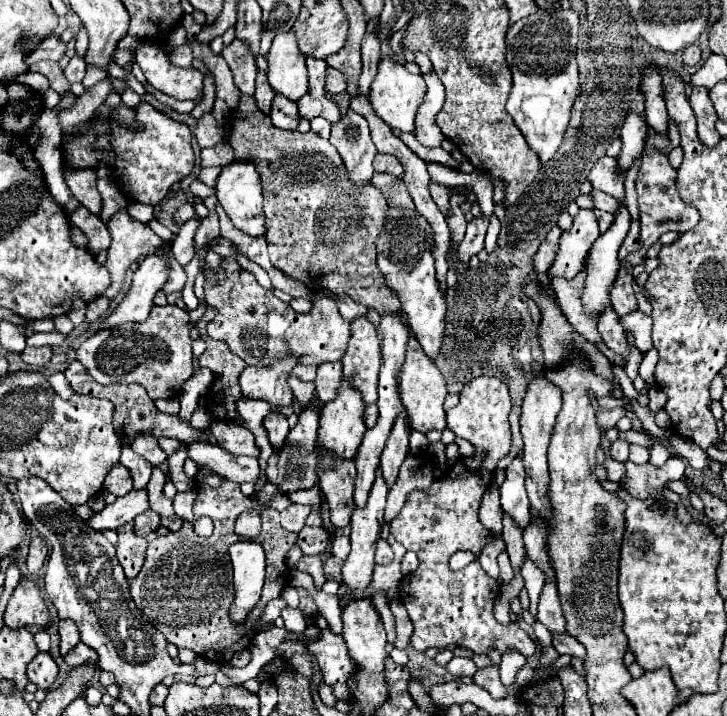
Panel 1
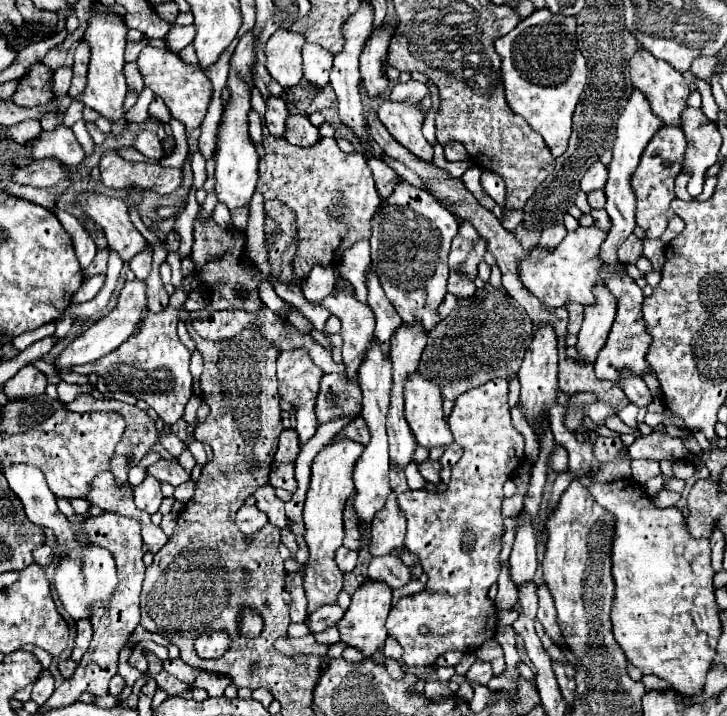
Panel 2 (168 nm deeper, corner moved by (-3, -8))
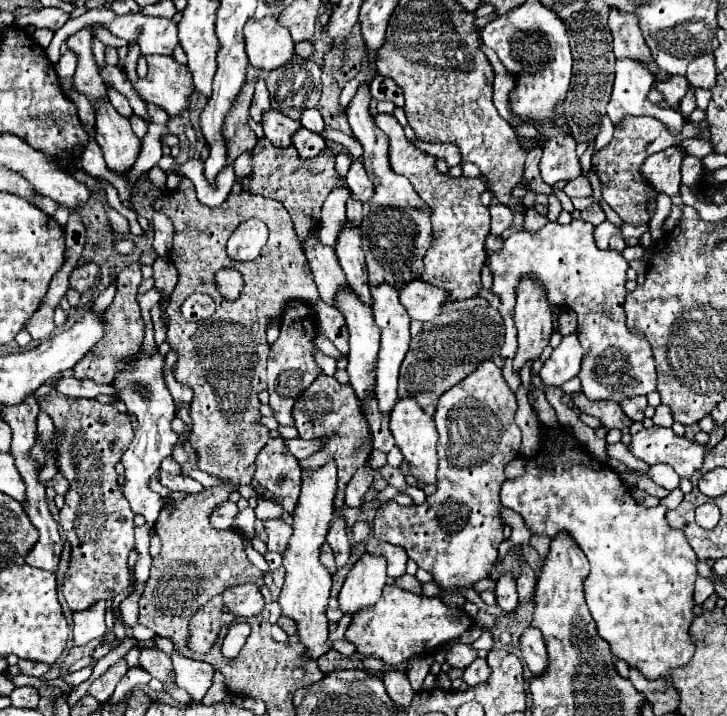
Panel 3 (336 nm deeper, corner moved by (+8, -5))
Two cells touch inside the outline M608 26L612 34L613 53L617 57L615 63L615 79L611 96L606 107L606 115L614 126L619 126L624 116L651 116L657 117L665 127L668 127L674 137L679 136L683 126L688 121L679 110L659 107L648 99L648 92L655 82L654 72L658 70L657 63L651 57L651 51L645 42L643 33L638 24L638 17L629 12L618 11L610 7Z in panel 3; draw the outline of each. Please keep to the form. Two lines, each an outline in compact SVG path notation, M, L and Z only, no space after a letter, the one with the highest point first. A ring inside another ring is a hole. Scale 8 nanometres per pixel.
M610 7L608 26L612 34L613 53L617 59L638 60L638 63L649 68L650 73L658 70L636 15Z
M617 59L615 63L615 79L612 87L611 96L606 107L606 115L612 120L614 126L619 126L624 116L651 116L657 117L665 127L668 127L674 137L679 136L683 126L688 121L679 110L667 107L659 107L652 104L648 99L648 92L652 90L655 82L654 73L650 73L645 64L638 63L638 60Z

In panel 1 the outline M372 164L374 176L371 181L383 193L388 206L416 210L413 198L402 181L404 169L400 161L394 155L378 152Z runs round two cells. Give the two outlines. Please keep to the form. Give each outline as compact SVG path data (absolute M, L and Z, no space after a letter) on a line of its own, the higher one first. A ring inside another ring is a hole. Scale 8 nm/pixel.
M377 153L373 159L373 169L374 174L389 174L396 177L396 179L402 179L404 175L403 166L401 166L400 161L390 154Z
M376 173L372 177L373 185L377 186L379 191L385 196L388 206L416 210L413 198L402 179L396 179L396 177L389 174Z

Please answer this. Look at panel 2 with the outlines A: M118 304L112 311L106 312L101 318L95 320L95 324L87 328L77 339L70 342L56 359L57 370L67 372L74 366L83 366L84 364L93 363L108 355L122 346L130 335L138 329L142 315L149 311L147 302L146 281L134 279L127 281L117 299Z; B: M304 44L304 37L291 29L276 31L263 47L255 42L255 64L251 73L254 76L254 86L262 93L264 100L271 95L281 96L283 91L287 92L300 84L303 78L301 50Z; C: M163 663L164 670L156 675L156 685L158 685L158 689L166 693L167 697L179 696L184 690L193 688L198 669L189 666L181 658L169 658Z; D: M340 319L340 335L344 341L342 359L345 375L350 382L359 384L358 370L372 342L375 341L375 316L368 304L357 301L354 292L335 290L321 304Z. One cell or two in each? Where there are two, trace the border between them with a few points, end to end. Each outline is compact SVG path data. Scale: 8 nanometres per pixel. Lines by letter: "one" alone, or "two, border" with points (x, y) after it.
A: one
B: two, border (262, 47), (264, 66), (283, 90)
C: two, border (164, 670), (177, 678), (190, 688)
D: one

